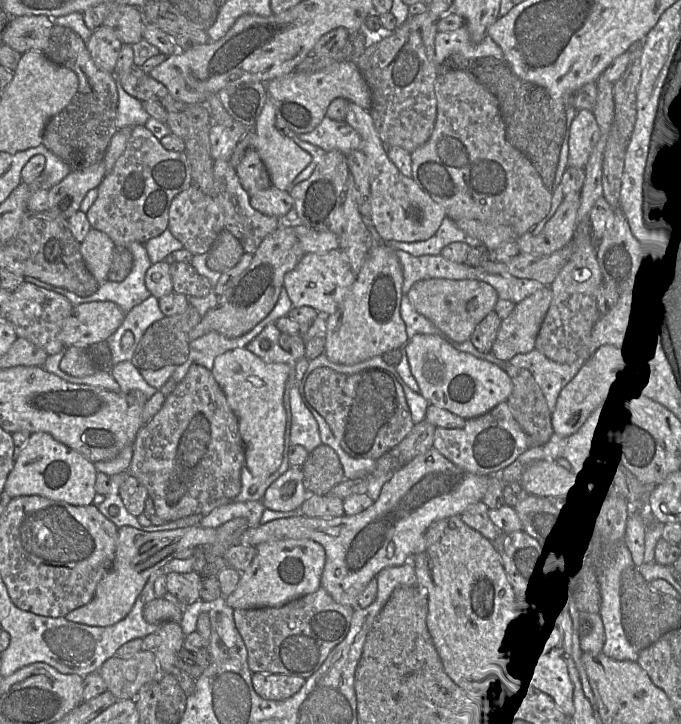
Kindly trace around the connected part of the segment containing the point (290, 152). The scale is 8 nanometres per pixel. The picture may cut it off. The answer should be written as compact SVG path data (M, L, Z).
M268 98L255 125L255 147L262 162L267 168L271 183L280 190L290 191L293 180L312 161L311 155L300 148L291 138L281 134L275 126L276 113L271 99Z

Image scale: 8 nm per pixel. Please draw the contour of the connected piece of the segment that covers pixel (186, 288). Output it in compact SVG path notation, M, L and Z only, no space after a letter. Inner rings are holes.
M173 262L170 264L173 291L187 297L205 297L211 291L210 281L200 275L189 262Z

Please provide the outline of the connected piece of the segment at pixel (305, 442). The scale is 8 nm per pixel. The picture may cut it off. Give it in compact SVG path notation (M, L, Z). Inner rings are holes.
M293 386L290 390L290 406L292 424L290 440L292 444L303 446L308 452L322 445L319 425L311 412L303 404L299 386Z

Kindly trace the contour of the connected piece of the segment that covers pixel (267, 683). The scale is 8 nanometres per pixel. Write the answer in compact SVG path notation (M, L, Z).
M254 672L251 676L256 693L265 700L281 701L296 694L303 686L305 679L273 673Z

